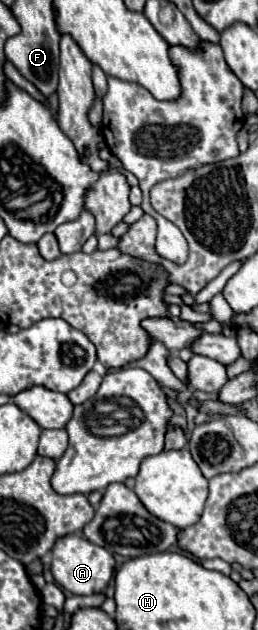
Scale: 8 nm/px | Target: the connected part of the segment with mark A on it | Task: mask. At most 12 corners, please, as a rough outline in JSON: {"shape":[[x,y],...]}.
{"shape":[[71,534],[51,572],[71,594],[103,592],[115,572],[105,548]]}

